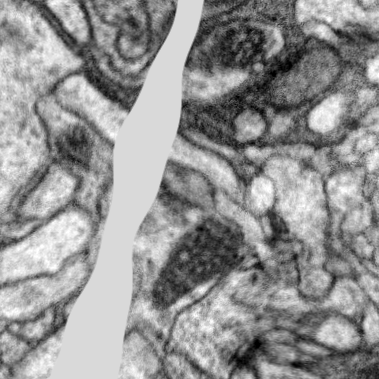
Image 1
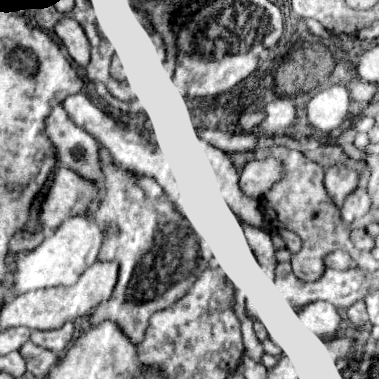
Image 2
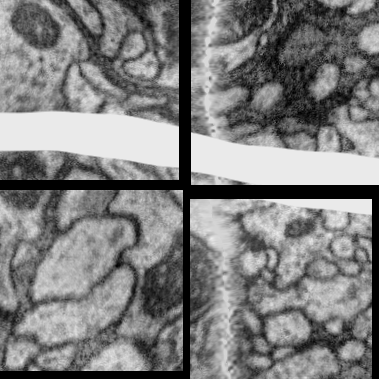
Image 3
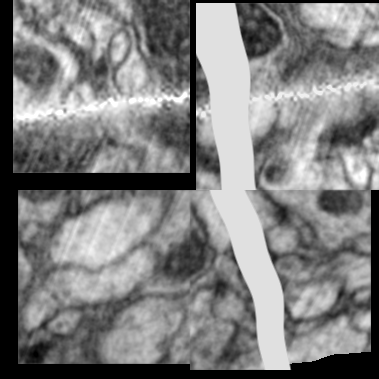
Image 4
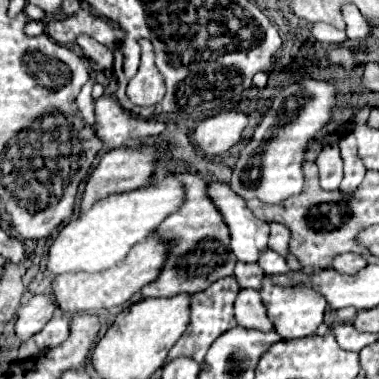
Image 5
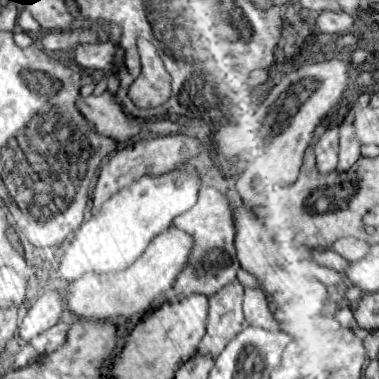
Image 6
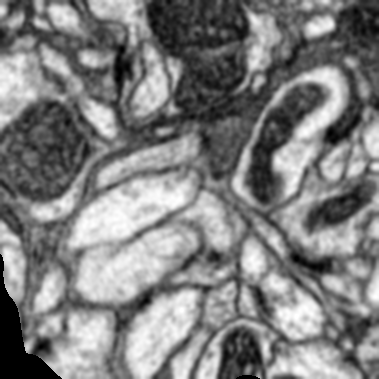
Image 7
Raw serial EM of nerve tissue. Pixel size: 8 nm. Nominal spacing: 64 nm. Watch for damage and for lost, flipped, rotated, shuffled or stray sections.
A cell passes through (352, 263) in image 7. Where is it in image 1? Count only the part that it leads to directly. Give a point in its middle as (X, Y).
(337, 267)

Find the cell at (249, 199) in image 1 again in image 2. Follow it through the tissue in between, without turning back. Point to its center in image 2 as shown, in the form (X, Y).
(256, 178)

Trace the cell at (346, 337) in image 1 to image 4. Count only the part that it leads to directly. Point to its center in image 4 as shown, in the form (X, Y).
(310, 300)

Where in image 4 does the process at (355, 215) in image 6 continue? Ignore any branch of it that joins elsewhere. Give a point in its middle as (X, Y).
(340, 208)

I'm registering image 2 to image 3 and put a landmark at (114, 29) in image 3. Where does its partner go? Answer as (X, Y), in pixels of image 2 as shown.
(99, 51)

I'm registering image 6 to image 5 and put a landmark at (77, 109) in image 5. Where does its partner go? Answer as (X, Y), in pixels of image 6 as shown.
(74, 115)

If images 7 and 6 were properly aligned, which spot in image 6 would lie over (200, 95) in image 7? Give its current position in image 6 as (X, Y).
(206, 100)

